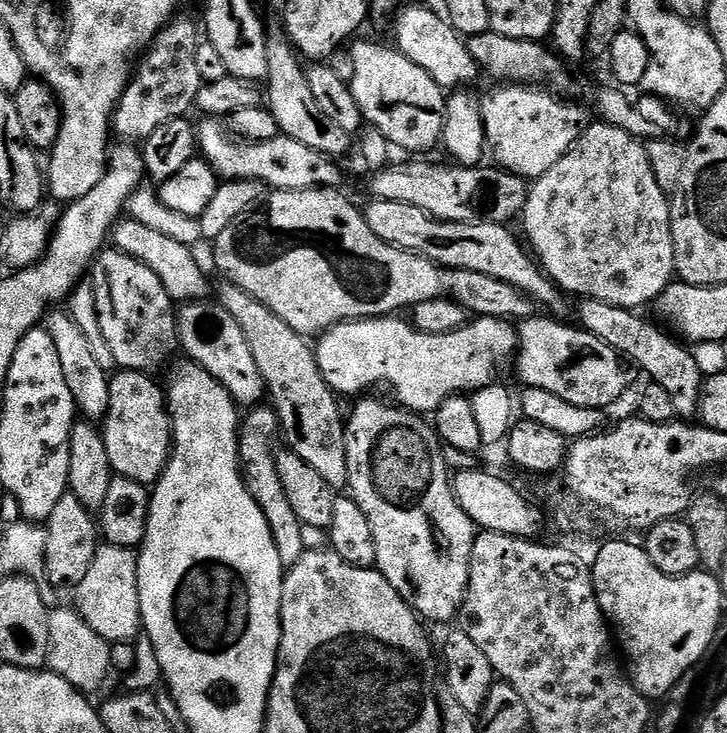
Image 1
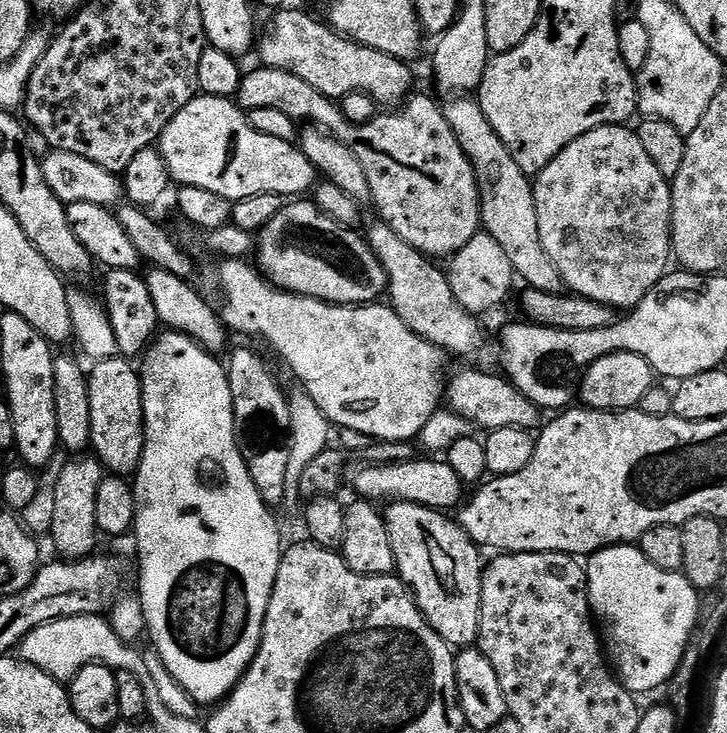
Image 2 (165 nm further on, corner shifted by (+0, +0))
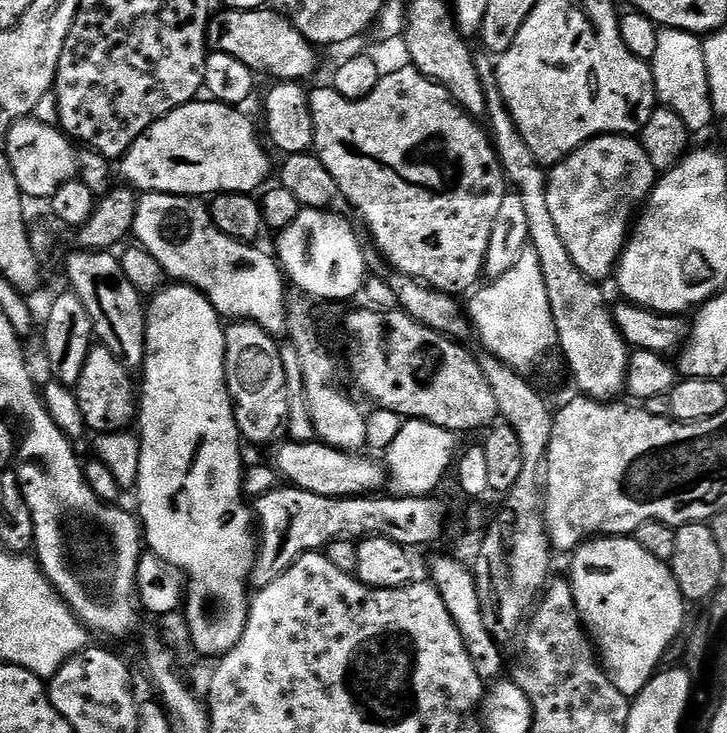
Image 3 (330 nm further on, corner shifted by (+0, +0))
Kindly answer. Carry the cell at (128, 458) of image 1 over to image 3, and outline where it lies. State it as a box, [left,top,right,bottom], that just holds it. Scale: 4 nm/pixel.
[74,346,138,434]

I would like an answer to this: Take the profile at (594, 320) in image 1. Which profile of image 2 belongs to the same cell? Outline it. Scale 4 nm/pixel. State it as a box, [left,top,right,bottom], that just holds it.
[443,94,566,294]

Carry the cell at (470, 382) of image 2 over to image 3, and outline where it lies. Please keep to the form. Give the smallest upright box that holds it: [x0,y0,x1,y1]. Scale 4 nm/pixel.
[344,308,500,434]

